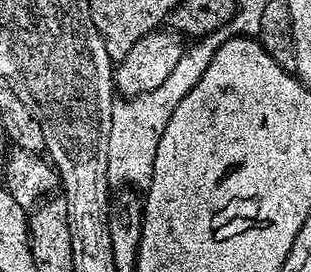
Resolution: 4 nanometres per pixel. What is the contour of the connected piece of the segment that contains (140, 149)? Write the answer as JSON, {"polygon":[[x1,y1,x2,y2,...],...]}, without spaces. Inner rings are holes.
{"polygon":[[205,42,187,47,171,75,153,92,140,97,115,99,112,108,112,127,108,138,108,174,111,185,145,190,152,182,156,151,160,137,184,97,200,82,211,64,215,49]]}

